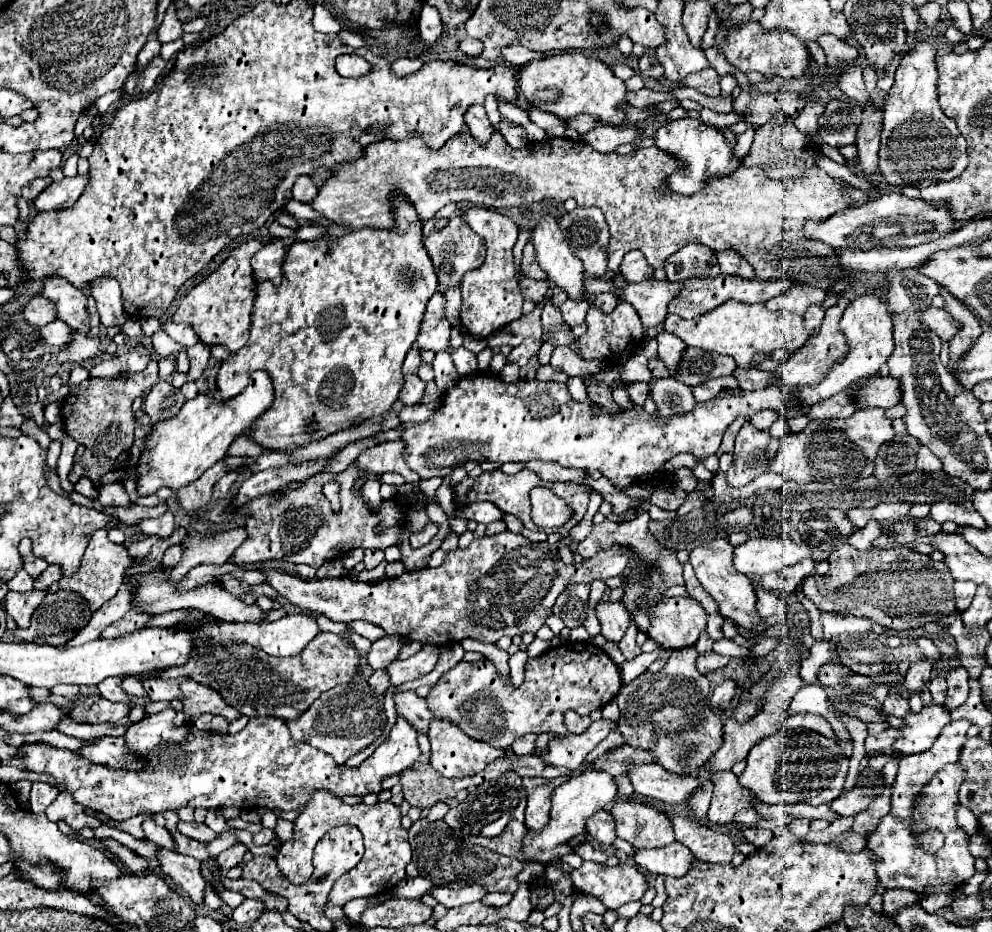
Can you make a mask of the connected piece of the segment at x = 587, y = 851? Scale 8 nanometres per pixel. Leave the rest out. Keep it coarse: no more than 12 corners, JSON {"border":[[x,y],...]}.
{"border":[[580,844],[574,848],[584,860],[604,862],[606,854],[592,844]]}

